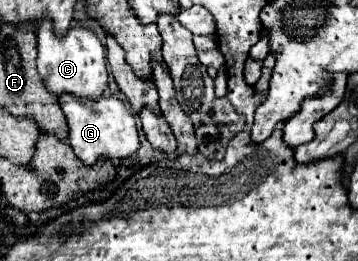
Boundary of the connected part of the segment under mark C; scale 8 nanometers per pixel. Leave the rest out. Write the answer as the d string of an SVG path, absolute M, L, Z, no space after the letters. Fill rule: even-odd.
M43 20L37 32L37 70L49 92L55 96L73 94L85 100L99 100L107 88L107 60L105 48L99 38L81 26L71 28L65 36L57 38L53 32L53 24Z

